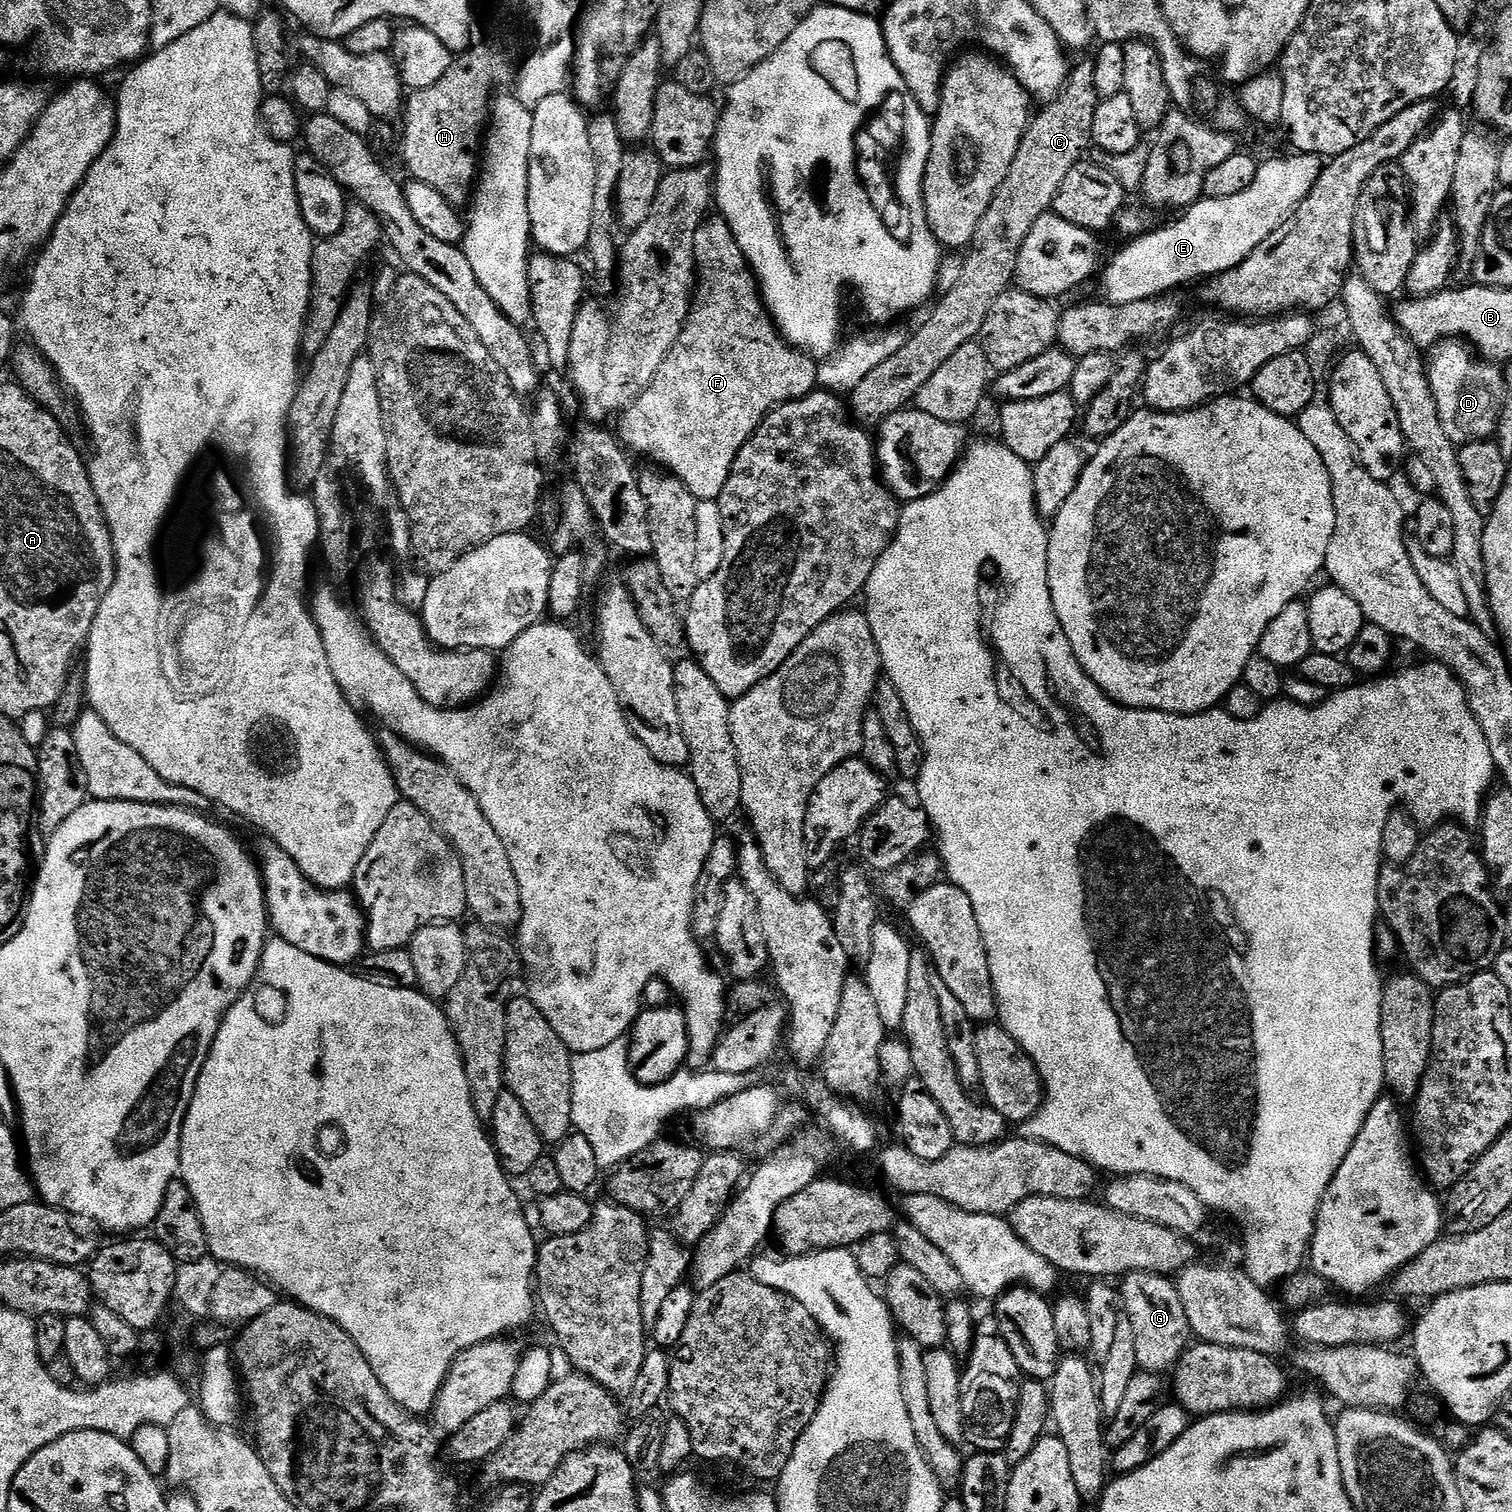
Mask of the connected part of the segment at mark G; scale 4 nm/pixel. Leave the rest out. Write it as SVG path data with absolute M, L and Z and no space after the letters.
M1129 1272L1120 1282L1122 1310L1133 1327L1139 1369L1157 1374L1175 1367L1181 1354L1189 1347L1192 1335L1182 1298L1178 1297L1175 1281L1153 1272Z

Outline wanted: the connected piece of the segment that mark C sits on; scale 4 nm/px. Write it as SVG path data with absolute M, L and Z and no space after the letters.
M1085 62L1085 64L1078 65L1077 68L1075 65L1075 67L1069 71L1068 81L1064 83L1060 92L1053 100L1047 101L1047 103L1041 107L1044 109L1042 109L1037 116L1035 113L1035 115L1029 119L1028 128L1024 132L1022 142L1018 146L1018 154L1014 154L1014 162L1010 162L1010 174L1006 174L1006 179L1002 181L1002 186L998 186L998 194L994 194L994 202L990 202L990 210L986 210L986 214L982 214L982 222L978 222L978 230L974 230L974 238L964 257L965 266L963 267L963 273L960 275L959 283L957 283L948 294L939 297L939 299L935 301L935 304L937 304L935 307L934 305L931 307L929 321L926 322L925 325L917 327L915 331L909 335L906 346L902 346L902 350L898 350L898 354L894 354L891 358L886 358L886 362L881 362L874 370L870 370L870 374L866 374L866 378L862 378L862 382L858 382L858 386L854 386L854 390L847 393L846 404L850 409L851 419L855 421L855 423L861 426L869 426L868 424L878 426L886 418L890 418L890 414L903 412L905 408L909 407L909 405L915 401L916 395L922 390L922 386L926 385L926 382L941 369L941 365L944 365L945 361L948 361L949 357L952 357L955 351L961 349L966 343L975 341L977 337L979 337L982 326L986 322L986 314L990 314L990 306L994 306L994 302L998 302L1000 295L1013 287L1016 278L1016 267L1018 266L1018 254L1022 250L1022 242L1026 242L1026 234L1030 234L1030 230L1033 228L1034 222L1038 222L1038 218L1042 218L1047 212L1052 211L1052 203L1058 194L1058 189L1062 187L1062 181L1065 180L1066 174L1070 174L1070 170L1074 170L1074 166L1085 159L1084 151L1090 148L1092 144L1094 110L1096 109L1097 103L1098 97L1094 90L1094 66L1091 62Z

